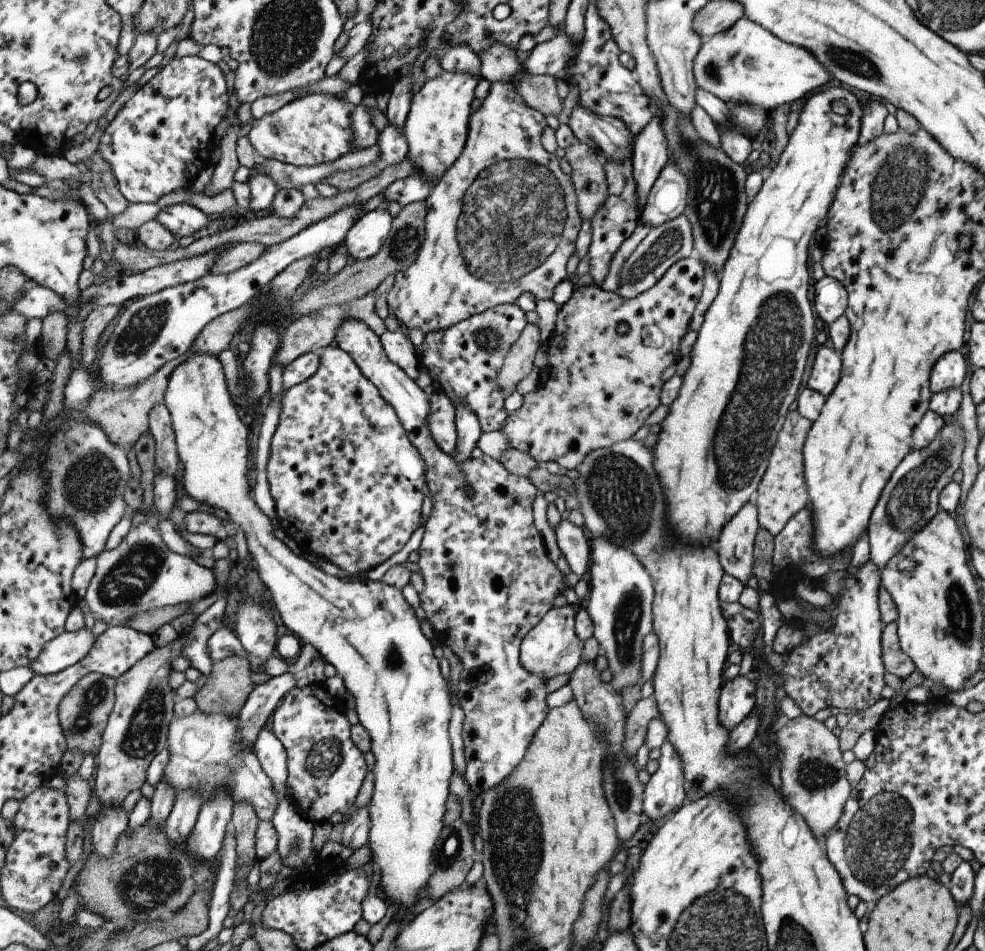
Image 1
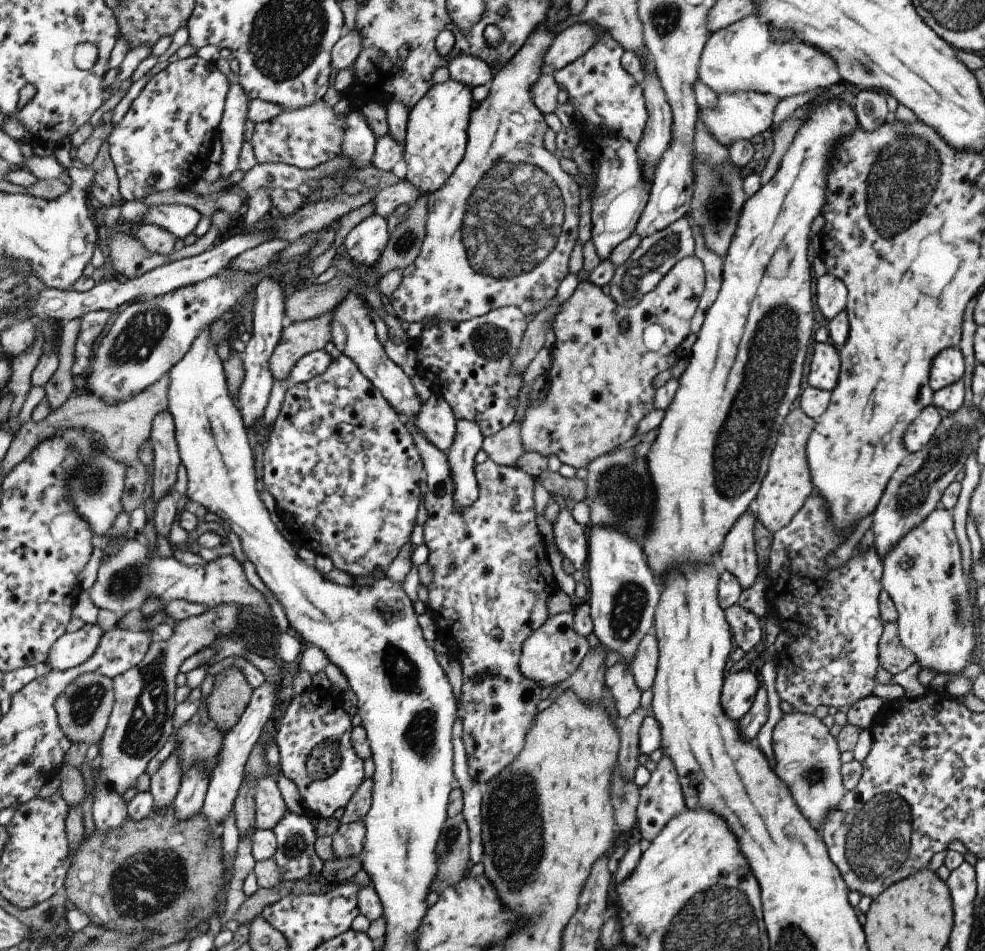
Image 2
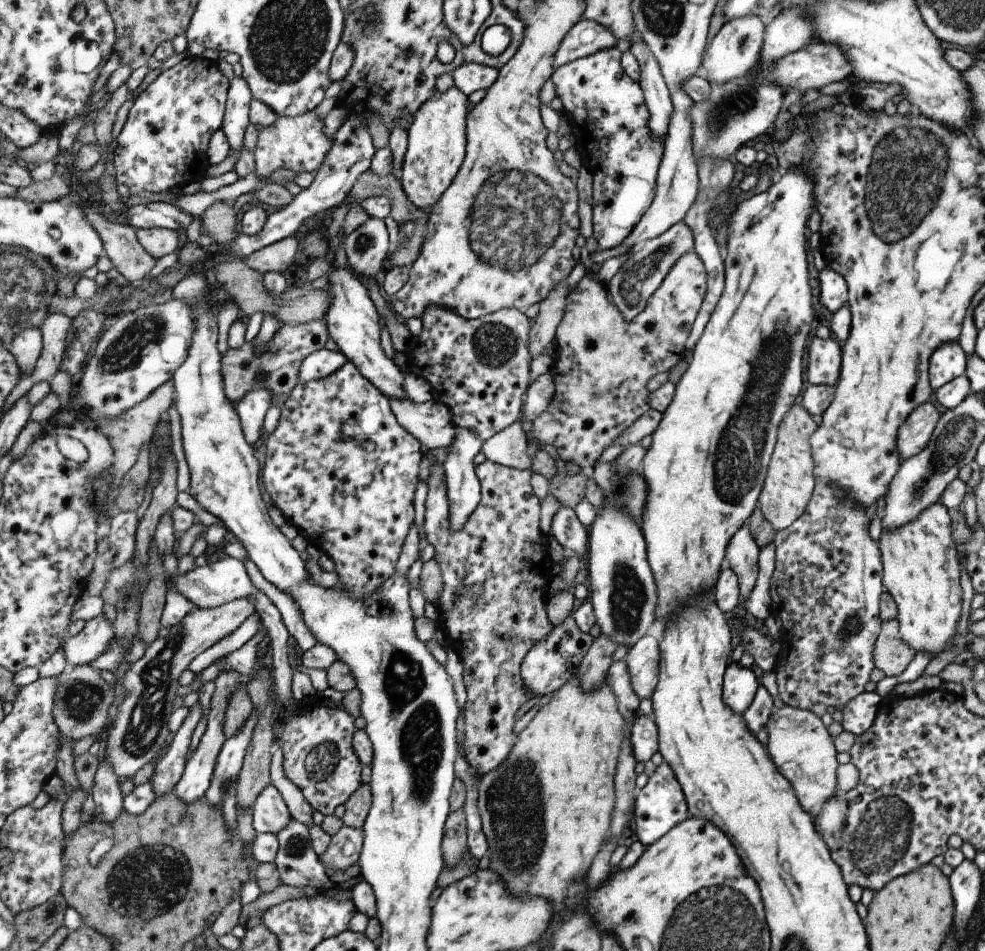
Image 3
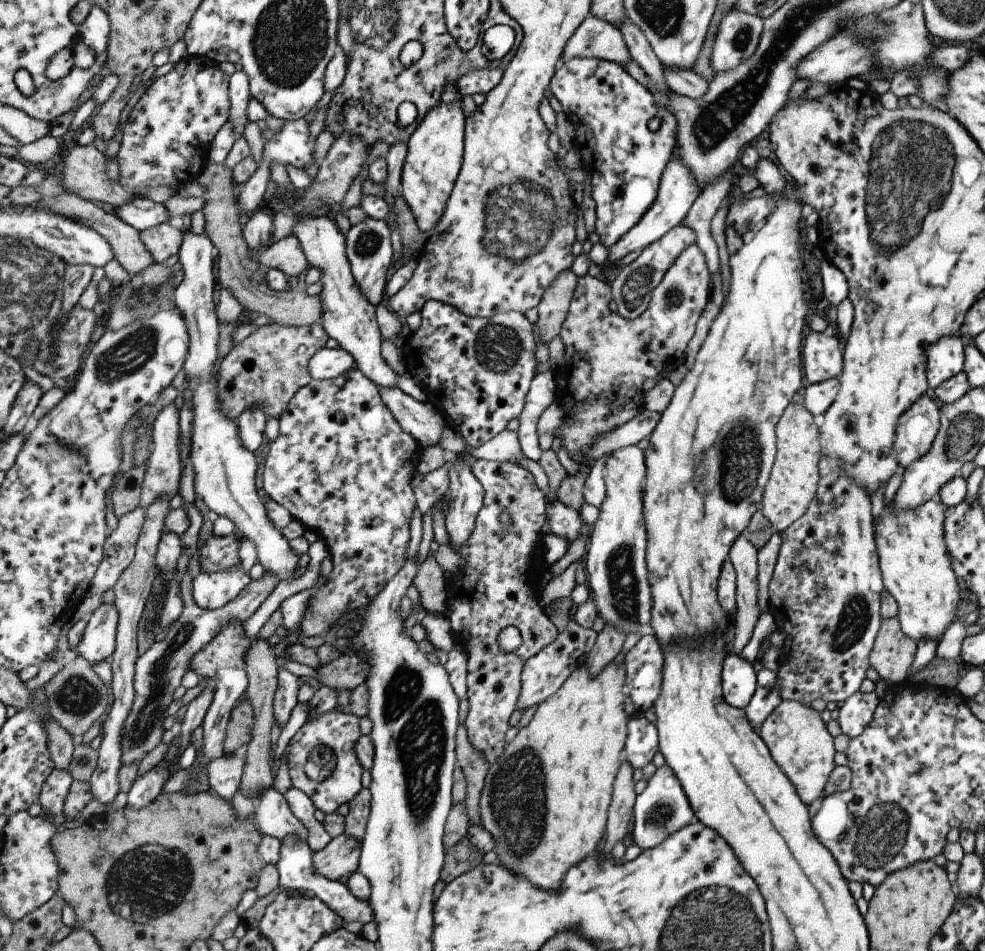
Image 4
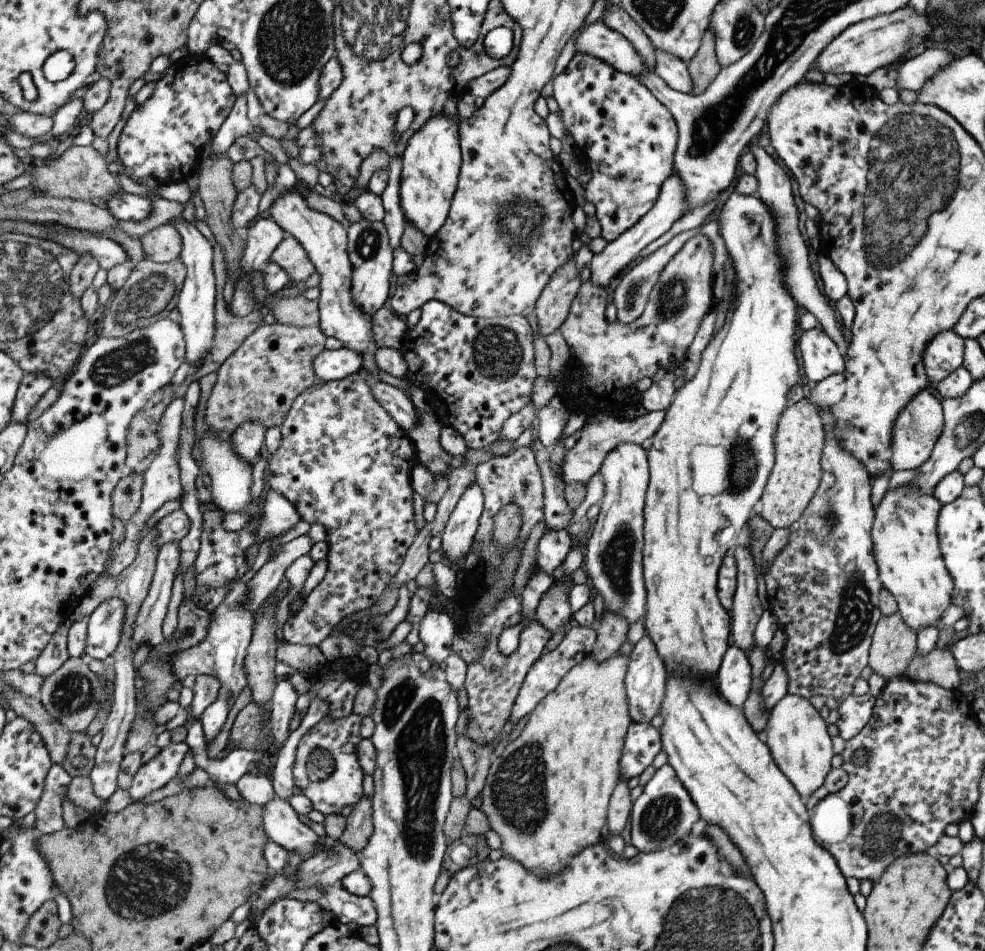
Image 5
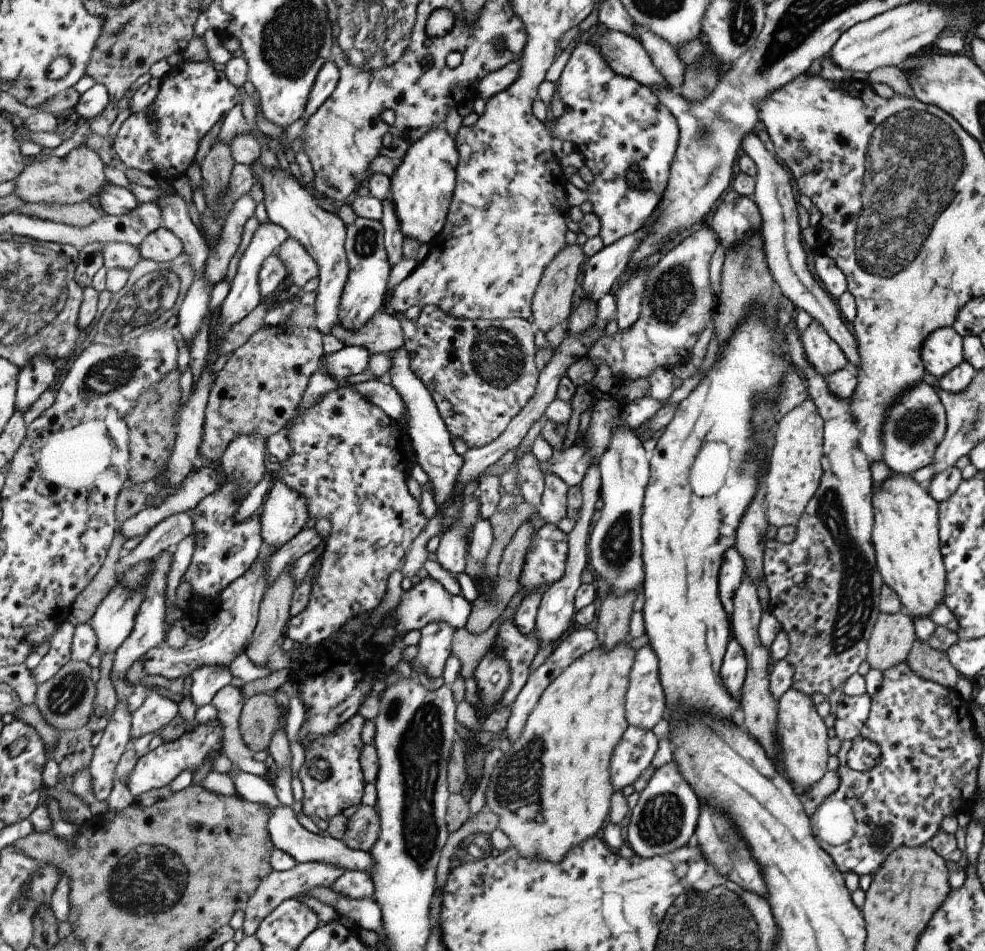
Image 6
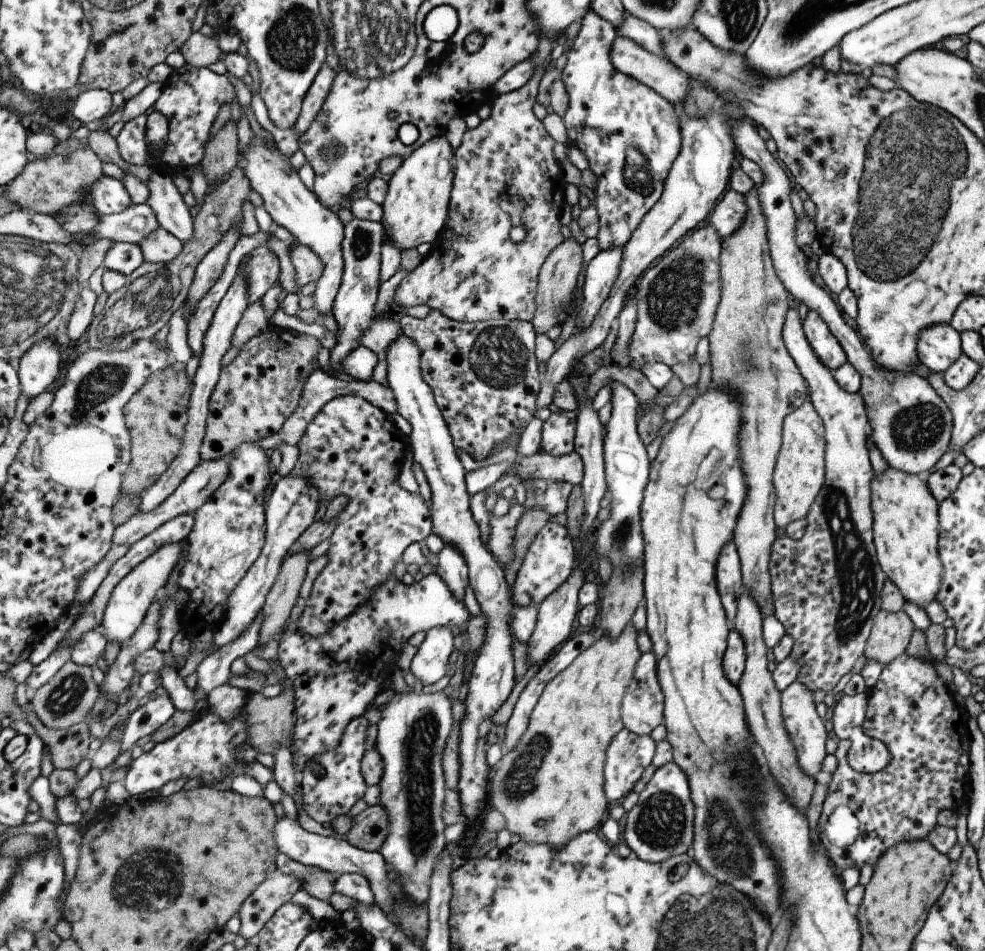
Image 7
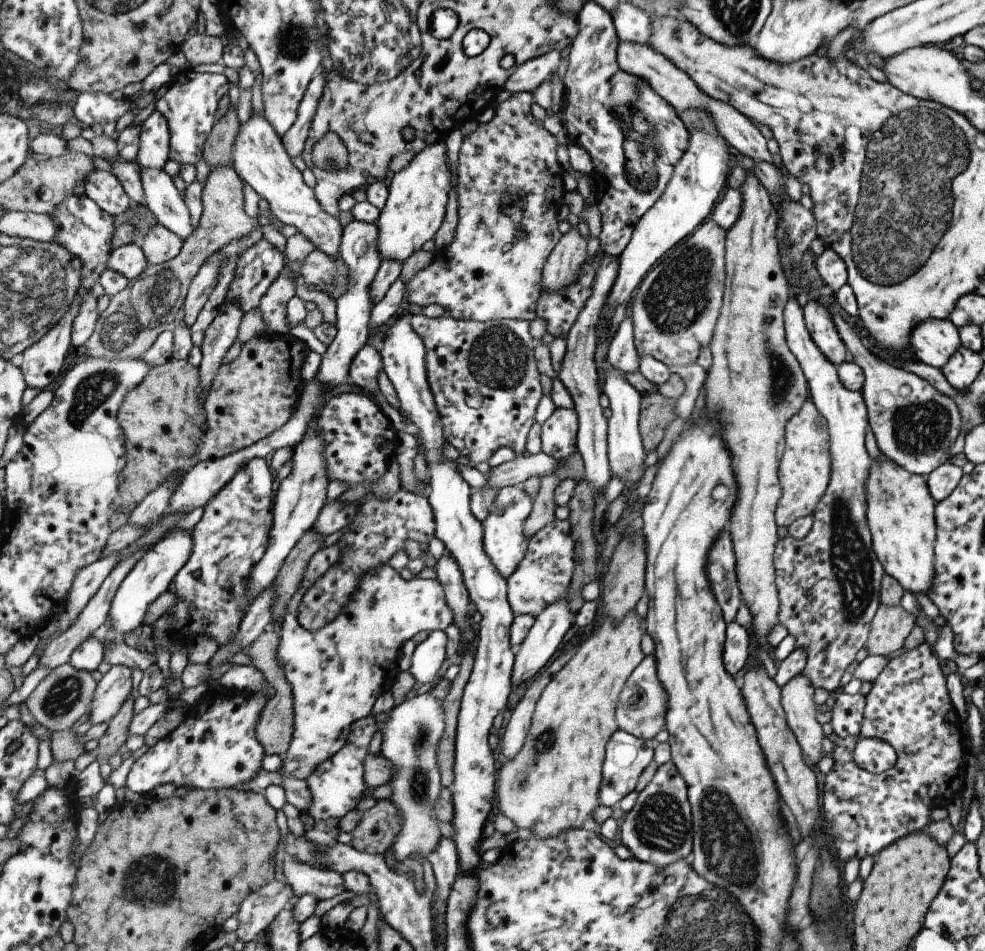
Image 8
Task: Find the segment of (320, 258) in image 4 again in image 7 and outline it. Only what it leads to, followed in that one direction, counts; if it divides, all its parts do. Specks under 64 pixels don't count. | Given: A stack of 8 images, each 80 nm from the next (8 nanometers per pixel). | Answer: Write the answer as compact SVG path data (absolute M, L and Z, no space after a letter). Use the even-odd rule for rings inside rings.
M261 136L253 137L248 151L240 155L238 166L244 169L252 190L262 197L264 207L272 220L277 225L288 228L301 245L308 246L324 260L326 266L324 275L316 283L313 300L320 314L332 314L345 274L342 244L346 237L346 226L339 220L336 210L325 206L318 195L303 184L299 172L291 164L289 157L285 156L275 144L274 147L267 146L265 138Z

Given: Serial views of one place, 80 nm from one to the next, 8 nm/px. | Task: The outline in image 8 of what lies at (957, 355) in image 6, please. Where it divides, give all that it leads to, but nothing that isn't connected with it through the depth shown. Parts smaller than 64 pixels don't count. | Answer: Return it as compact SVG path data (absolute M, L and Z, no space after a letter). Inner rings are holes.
M927 319L915 325L908 336L914 357L924 365L940 369L960 345L958 328L949 319Z

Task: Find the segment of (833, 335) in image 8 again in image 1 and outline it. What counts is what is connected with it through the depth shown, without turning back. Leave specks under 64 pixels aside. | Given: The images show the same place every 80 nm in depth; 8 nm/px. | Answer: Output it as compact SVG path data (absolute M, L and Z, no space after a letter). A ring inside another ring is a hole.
M819 345L813 356L811 373L807 380L807 387L820 392L825 398L833 390L833 386L839 380L839 368L841 360L835 349L825 345Z

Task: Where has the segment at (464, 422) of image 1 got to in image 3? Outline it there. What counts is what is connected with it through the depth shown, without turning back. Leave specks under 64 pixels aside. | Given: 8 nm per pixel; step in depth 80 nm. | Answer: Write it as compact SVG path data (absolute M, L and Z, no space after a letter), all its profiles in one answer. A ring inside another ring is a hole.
M458 428L454 443L450 447L448 459L444 464L450 502L450 525L455 532L465 529L471 515L477 510L479 503L482 501L482 484L477 476L473 458L481 452L484 442L485 440L479 438L474 430Z

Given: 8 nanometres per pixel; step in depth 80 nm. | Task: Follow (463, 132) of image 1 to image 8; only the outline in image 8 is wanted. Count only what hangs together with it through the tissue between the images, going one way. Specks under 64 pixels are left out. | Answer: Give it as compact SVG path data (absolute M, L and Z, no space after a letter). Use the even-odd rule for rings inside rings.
M444 143L427 147L415 157L415 160L403 170L393 174L387 181L388 201L380 214L376 225L379 227L378 249L383 259L399 261L401 264L413 254L418 253L423 244L433 240L435 235L442 228L443 221L446 220L447 204L449 204L449 192L454 188L451 172L447 165L447 154Z

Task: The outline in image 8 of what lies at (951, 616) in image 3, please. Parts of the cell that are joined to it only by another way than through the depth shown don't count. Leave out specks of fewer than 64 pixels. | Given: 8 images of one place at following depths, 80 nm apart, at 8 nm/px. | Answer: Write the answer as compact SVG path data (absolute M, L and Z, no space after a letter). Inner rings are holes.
M879 455L876 459L870 458L870 465L868 468L868 477L866 478L864 484L864 497L866 502L866 519L868 524L868 529L870 532L870 539L872 540L872 549L876 554L879 564L883 567L885 573L889 576L895 578L895 580L901 585L904 591L909 591L915 595L916 592L926 595L927 590L930 589L931 581L934 578L934 554L933 554L933 541L936 535L936 526L934 519L934 508L935 501L931 498L929 494L926 481L923 480L921 475L911 474L907 472L904 468L901 468L899 465L892 463L887 457Z

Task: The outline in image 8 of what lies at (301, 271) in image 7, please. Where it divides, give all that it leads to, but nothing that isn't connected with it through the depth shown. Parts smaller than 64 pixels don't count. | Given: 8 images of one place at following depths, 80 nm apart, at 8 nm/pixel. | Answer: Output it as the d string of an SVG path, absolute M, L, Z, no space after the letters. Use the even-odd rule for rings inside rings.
M315 249L302 268L304 284L314 284L336 301L347 294L350 285L350 268L339 256L334 257Z

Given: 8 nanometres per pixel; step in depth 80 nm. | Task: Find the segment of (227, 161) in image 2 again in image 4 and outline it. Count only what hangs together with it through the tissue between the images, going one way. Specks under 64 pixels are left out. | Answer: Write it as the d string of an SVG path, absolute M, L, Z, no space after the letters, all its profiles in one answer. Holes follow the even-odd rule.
M241 69L235 71L230 76L230 97L232 102L232 115L230 120L234 124L237 136L243 134L245 126L249 124L248 106L253 98L250 89L250 78L247 73Z

